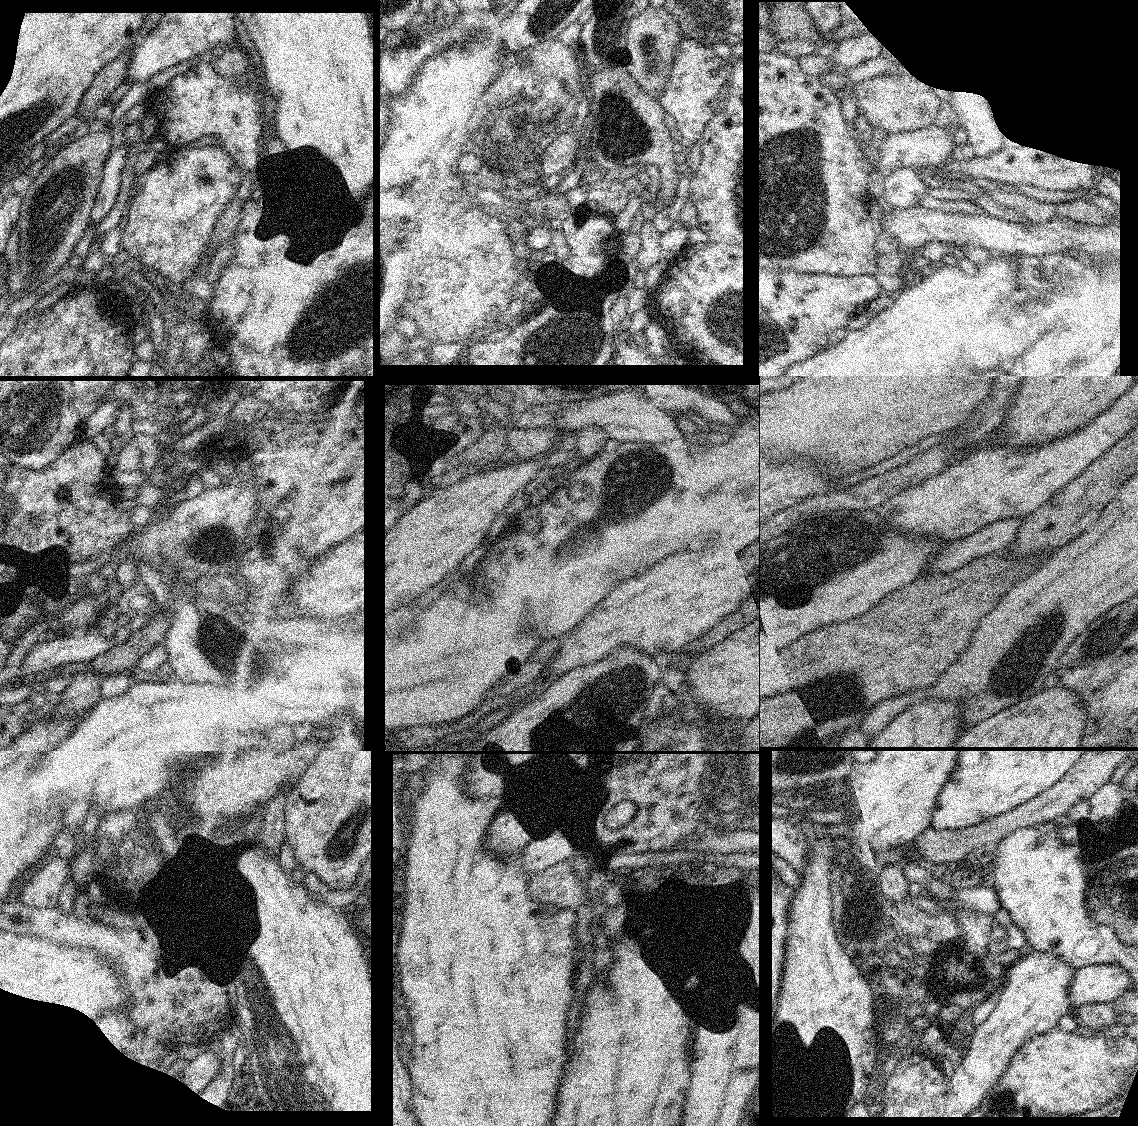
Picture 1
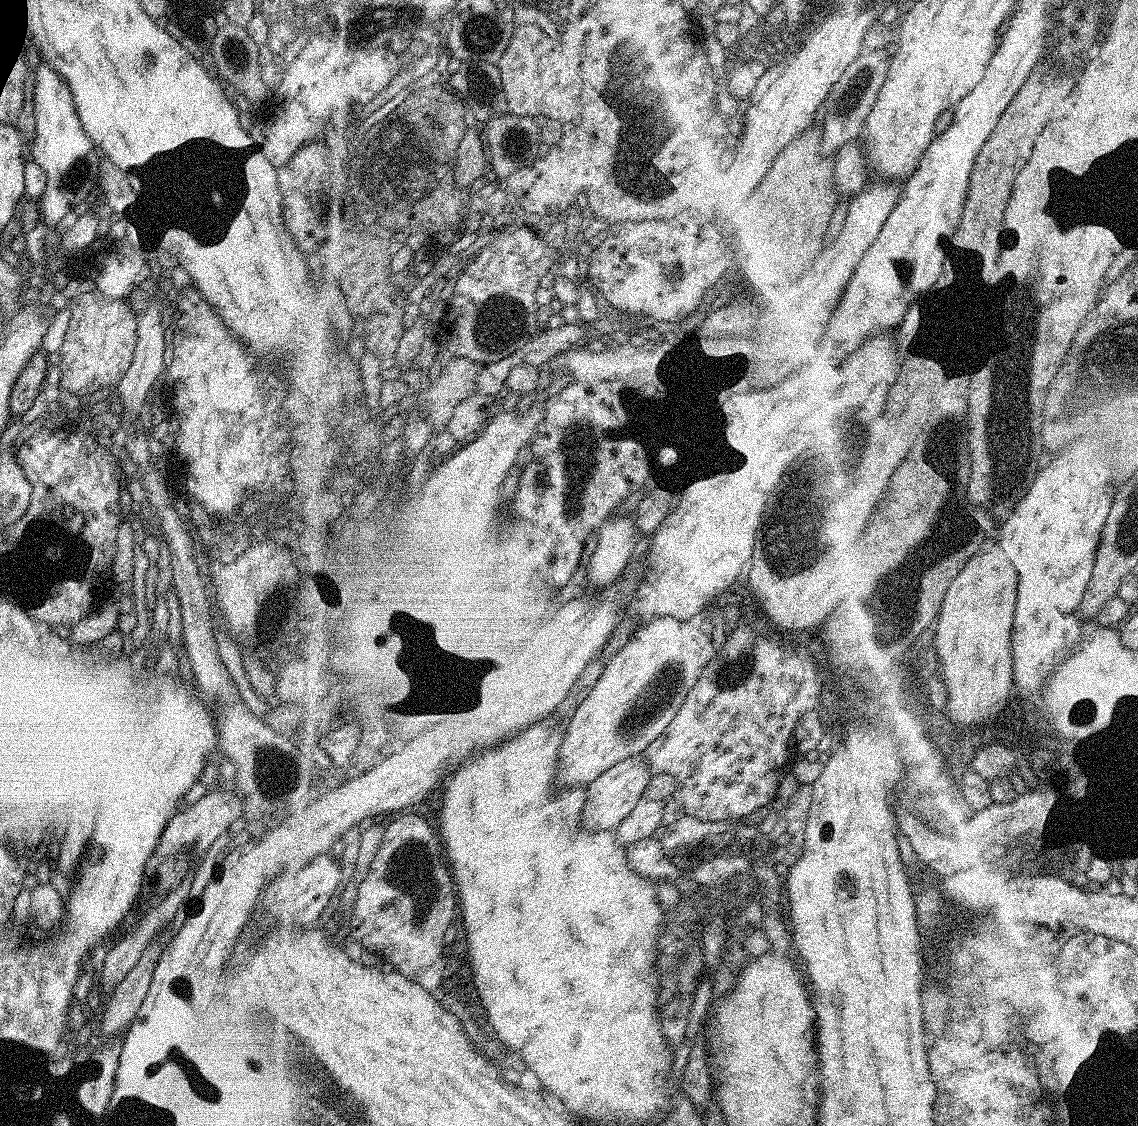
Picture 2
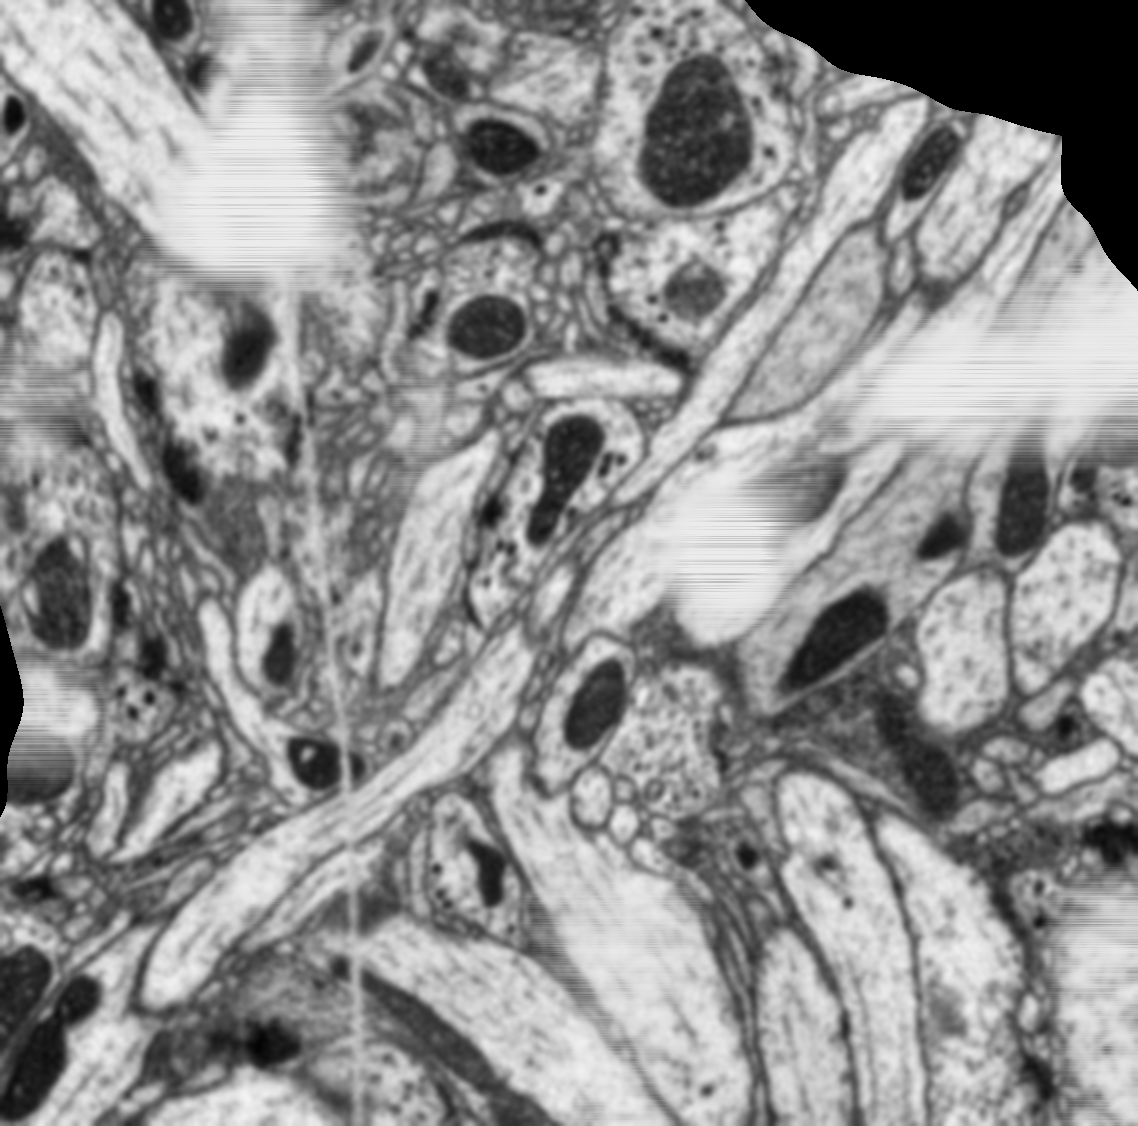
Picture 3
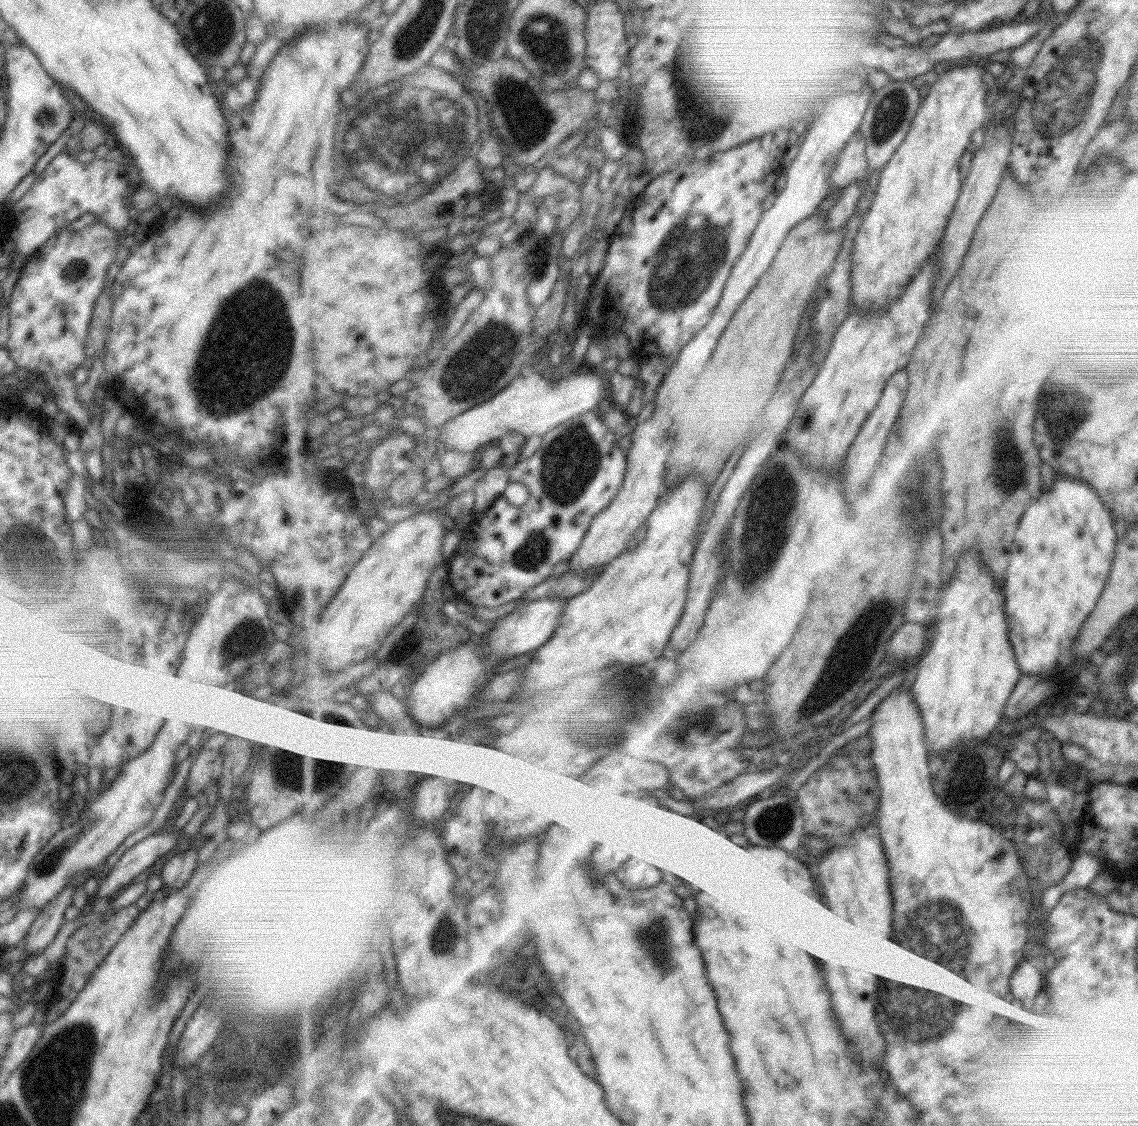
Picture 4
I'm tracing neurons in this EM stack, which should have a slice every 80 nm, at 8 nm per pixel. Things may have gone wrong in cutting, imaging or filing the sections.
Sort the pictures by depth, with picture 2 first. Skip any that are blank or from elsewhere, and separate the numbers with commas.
2, 3, 1, 4

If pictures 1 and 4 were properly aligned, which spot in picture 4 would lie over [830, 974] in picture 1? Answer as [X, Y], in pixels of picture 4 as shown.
[950, 833]

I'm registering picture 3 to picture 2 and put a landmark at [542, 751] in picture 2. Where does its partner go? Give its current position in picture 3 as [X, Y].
[527, 738]

